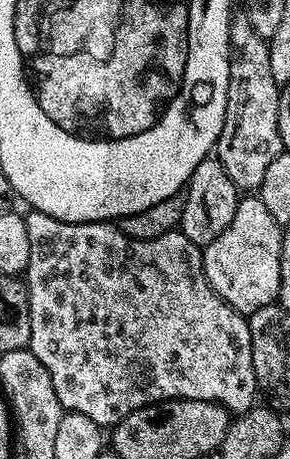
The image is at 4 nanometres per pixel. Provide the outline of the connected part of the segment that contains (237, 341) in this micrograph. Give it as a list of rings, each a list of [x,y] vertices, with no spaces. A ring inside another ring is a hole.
[[[32,211],[29,214],[24,217],[26,231],[30,231],[30,263],[26,270],[28,302],[30,303],[30,339],[28,340],[27,348],[31,349],[34,355],[38,355],[38,363],[42,363],[42,367],[46,367],[46,371],[50,371],[50,379],[54,382],[54,395],[58,395],[58,403],[65,411],[86,415],[86,419],[94,419],[94,423],[98,423],[102,427],[115,427],[123,417],[128,417],[135,409],[143,409],[145,405],[155,405],[158,401],[175,401],[177,399],[181,401],[185,401],[186,399],[217,401],[232,415],[245,413],[254,405],[254,402],[257,400],[255,397],[258,397],[258,386],[256,384],[256,376],[254,375],[254,363],[252,362],[250,327],[248,326],[245,314],[237,313],[235,309],[231,309],[210,287],[210,283],[204,274],[204,254],[201,246],[195,245],[188,236],[179,231],[173,231],[166,235],[158,235],[158,239],[150,239],[149,241],[132,241],[126,235],[122,235],[122,231],[112,223],[105,223],[103,221],[59,221],[45,213]]]

